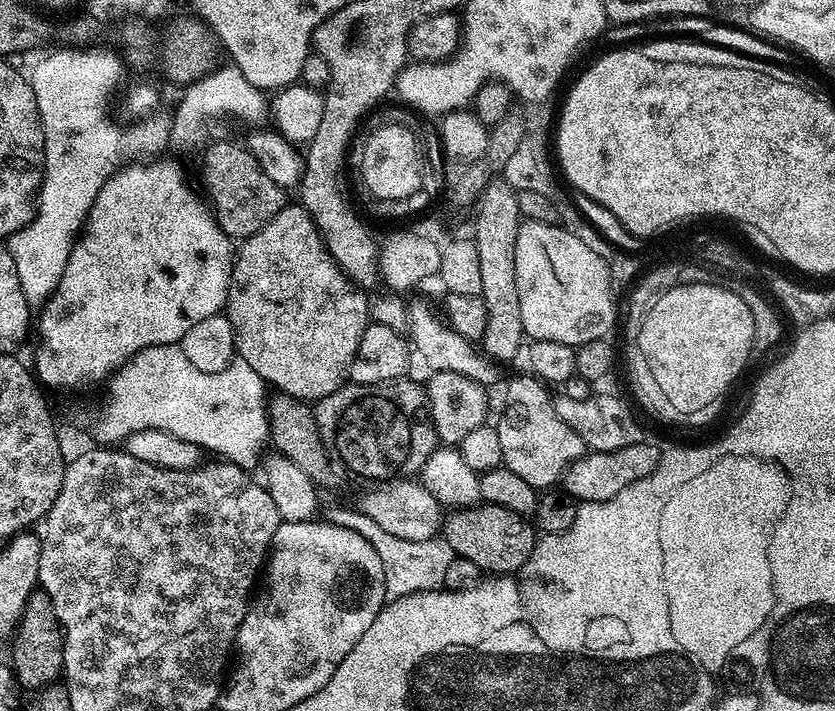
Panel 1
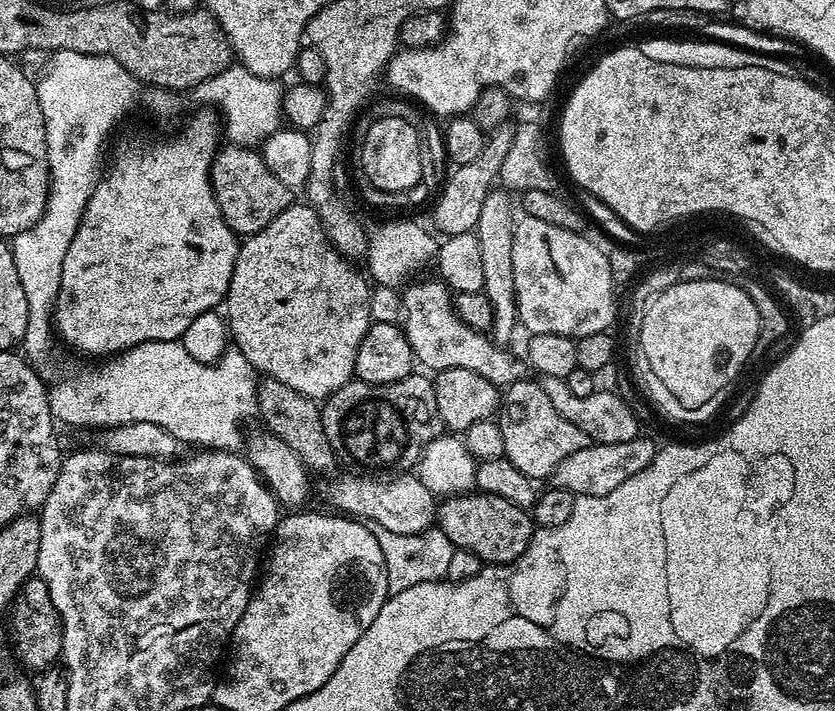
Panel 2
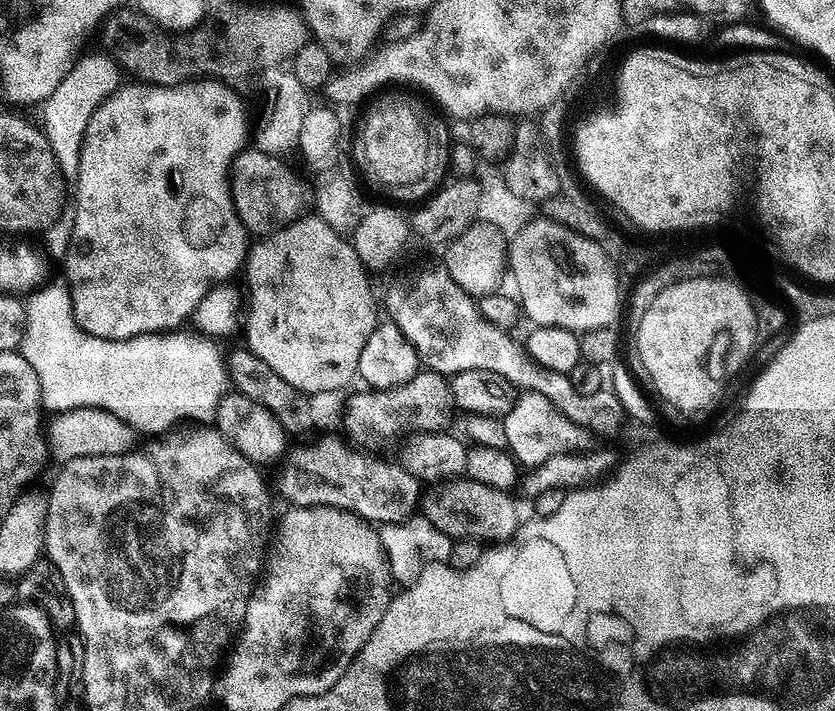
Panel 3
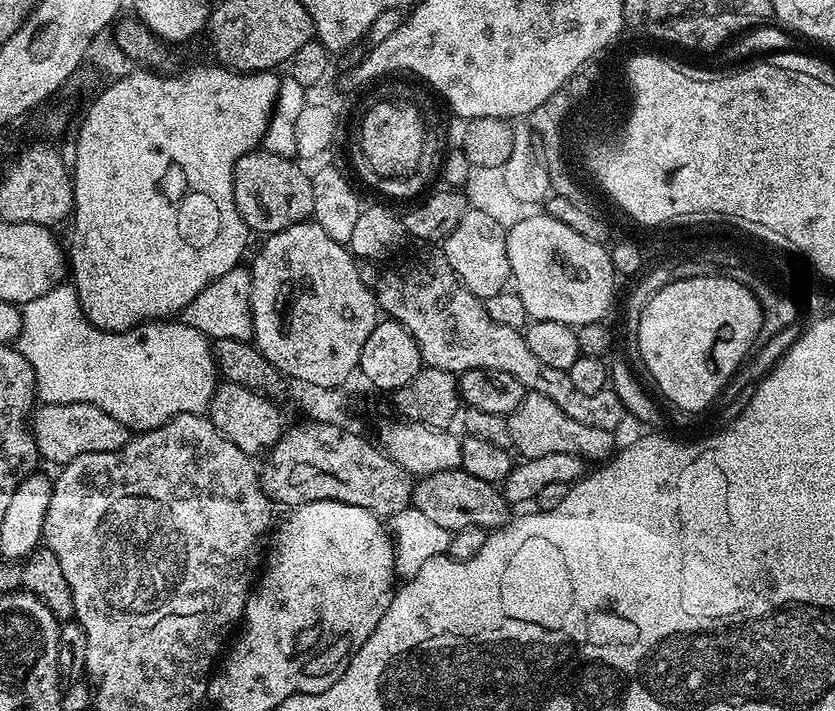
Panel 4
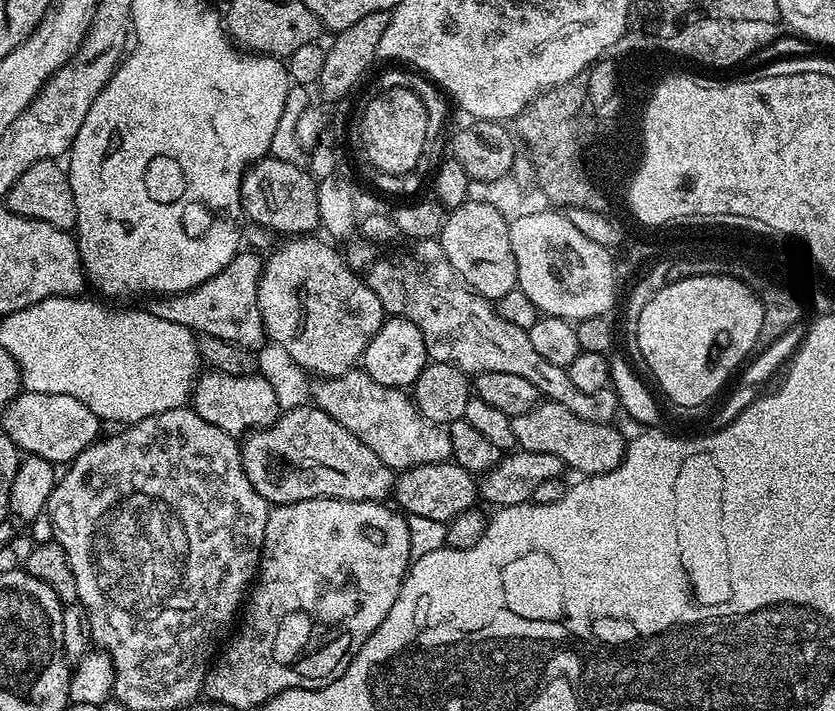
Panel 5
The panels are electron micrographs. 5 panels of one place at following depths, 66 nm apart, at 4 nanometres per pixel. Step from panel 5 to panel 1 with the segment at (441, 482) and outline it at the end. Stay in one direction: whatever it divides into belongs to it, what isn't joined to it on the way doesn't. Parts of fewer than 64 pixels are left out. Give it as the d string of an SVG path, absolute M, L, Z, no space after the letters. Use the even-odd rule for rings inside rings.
M481 502L470 508L453 511L442 525L442 537L450 544L454 556L474 562L481 573L507 576L519 573L531 558L538 532L525 517L514 514L512 510Z

